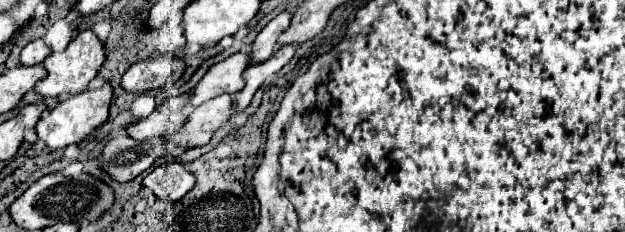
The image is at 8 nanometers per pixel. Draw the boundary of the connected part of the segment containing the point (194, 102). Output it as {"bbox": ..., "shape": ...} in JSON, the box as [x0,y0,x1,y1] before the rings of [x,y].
{"bbox":[190,54,250,106],"shape":[[[234,54],[218,64],[214,64],[204,76],[202,80],[194,86],[194,90],[190,92],[190,106],[198,106],[206,100],[212,100],[220,94],[236,94],[240,92],[240,88],[244,88],[244,80],[242,80],[242,72],[248,66],[250,56],[248,54]]]}

